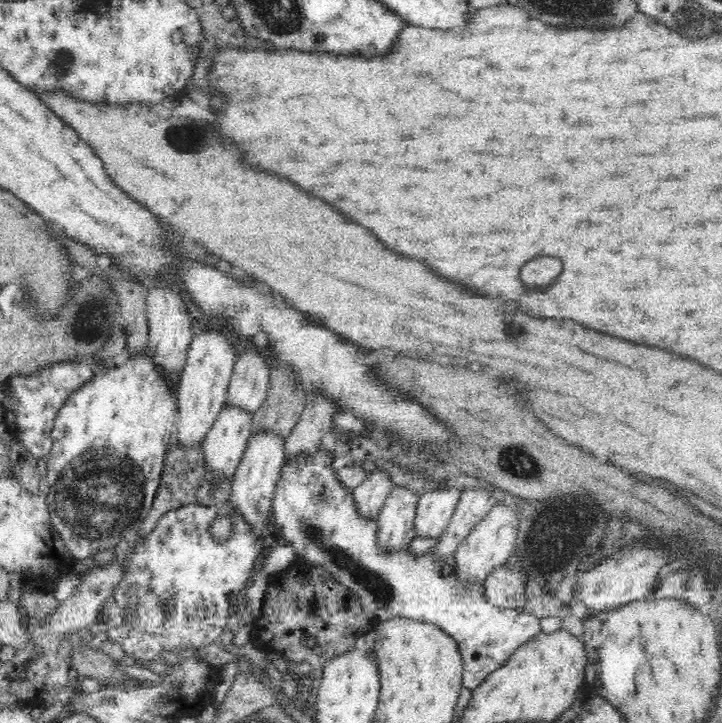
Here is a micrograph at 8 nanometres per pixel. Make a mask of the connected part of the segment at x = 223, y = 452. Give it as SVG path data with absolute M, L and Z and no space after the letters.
M227 401L207 432L208 463L218 472L234 474L244 454L254 423L254 413L242 403Z

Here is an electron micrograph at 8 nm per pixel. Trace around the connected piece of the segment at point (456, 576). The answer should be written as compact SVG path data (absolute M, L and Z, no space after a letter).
M321 442L312 451L288 452L272 491L270 510L275 520L274 528L280 530L280 536L294 549L298 560L328 570L339 584L354 592L364 608L379 620L412 617L438 623L458 642L464 659L463 686L475 691L516 648L540 634L542 618L532 612L491 604L485 582L461 576L455 553L419 553L412 549L412 543L384 547L380 543L378 517L364 515L360 511L354 489L344 484L338 471L334 470L335 456L333 449L328 450Z

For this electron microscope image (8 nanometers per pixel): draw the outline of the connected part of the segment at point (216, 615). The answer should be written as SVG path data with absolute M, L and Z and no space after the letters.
M182 507L175 511L166 513L158 522L156 530L148 536L148 540L139 548L133 548L132 543L122 543L116 546L116 558L132 557L130 573L127 580L119 587L119 592L104 604L100 611L102 622L91 625L89 629L93 635L99 632L106 632L108 641L120 644L125 651L128 660L136 663L146 660L160 660L161 651L176 652L184 649L184 646L192 646L197 649L206 642L214 642L222 634L222 630L228 624L230 612L239 604L243 590L252 578L252 572L256 570L256 564L260 556L264 554L266 540L264 531L254 528L254 525L246 519L246 515L240 508L231 507L227 509L236 523L234 538L230 542L218 544L213 541L207 531L208 520L216 516L216 508L204 507Z

